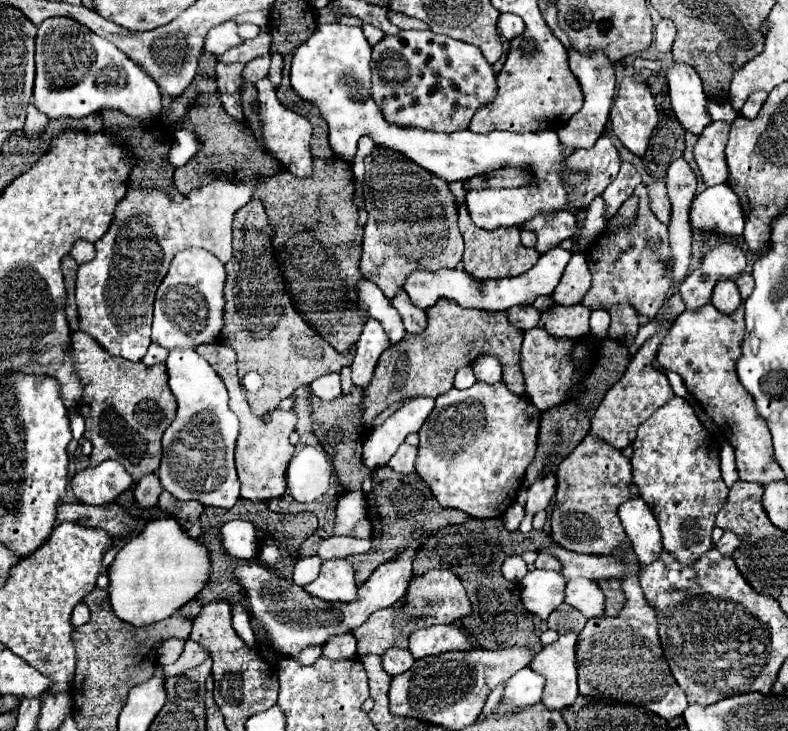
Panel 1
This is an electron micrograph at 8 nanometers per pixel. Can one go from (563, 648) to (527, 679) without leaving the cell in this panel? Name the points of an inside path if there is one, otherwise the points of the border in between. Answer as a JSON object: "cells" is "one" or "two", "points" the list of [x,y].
{"cells":"two","points":[[529,667],[530,669],[536,671],[536,673],[539,673],[540,675],[543,675],[545,677],[545,687],[541,702]]}

